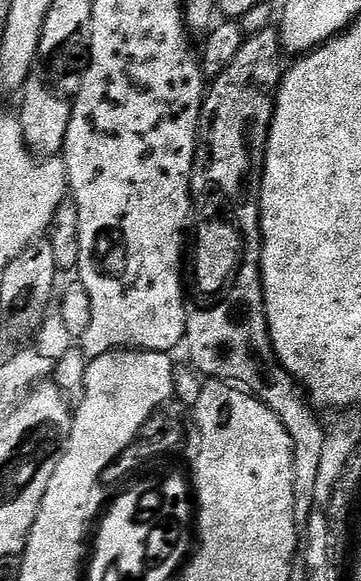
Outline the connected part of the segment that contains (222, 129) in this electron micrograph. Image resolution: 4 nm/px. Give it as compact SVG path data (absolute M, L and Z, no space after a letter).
M268 27L261 32L251 33L245 39L242 50L234 54L234 62L222 70L222 74L211 81L204 97L204 105L200 111L200 134L196 141L196 161L192 167L192 178L206 178L210 182L218 182L222 190L218 196L224 196L228 220L242 220L246 234L250 236L250 256L248 264L240 268L230 268L222 284L204 296L186 294L184 305L188 311L188 330L186 333L186 349L192 355L197 369L205 377L216 382L227 382L239 386L252 393L263 402L286 426L292 439L292 469L294 470L294 522L297 529L308 525L310 514L316 508L314 485L317 484L318 466L321 465L322 446L326 431L320 420L317 409L310 403L305 391L296 383L295 378L280 365L276 351L272 348L272 339L268 333L268 323L264 313L264 283L260 280L260 183L264 177L264 155L268 145L268 131L272 125L272 114L276 111L275 94L280 89L280 34L275 27Z

